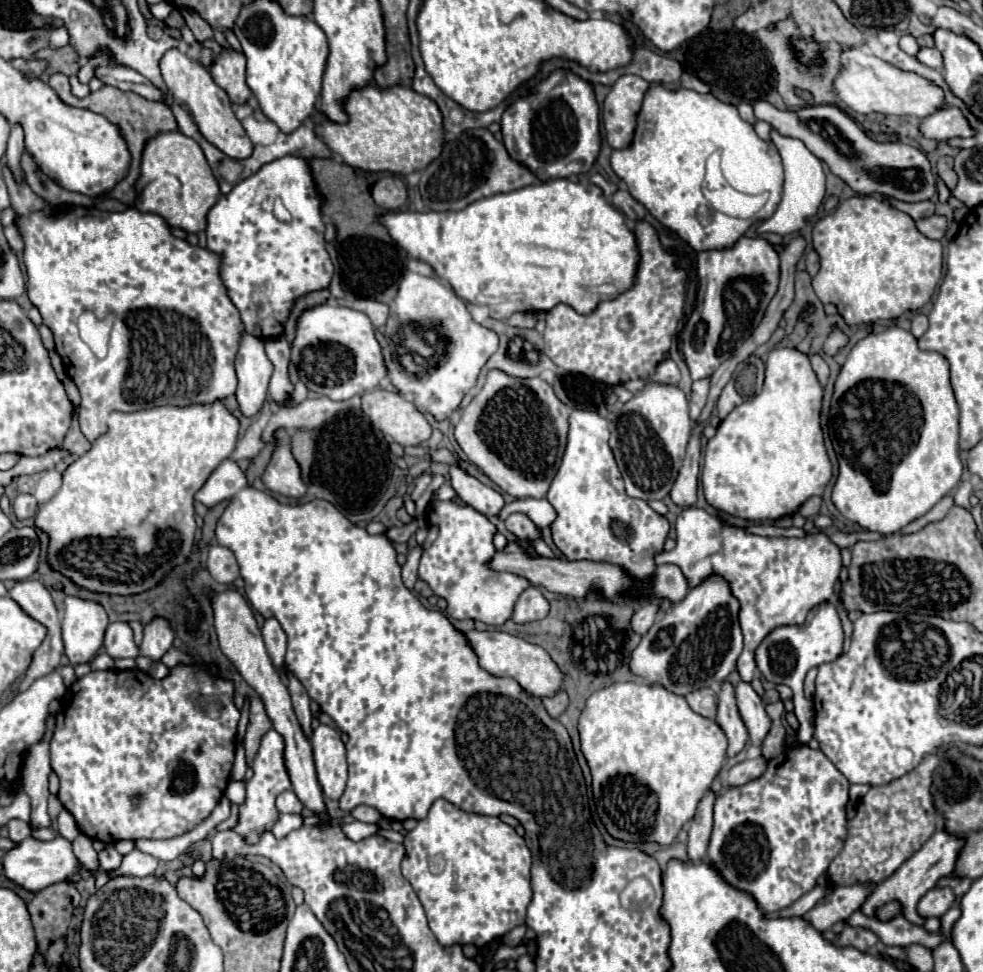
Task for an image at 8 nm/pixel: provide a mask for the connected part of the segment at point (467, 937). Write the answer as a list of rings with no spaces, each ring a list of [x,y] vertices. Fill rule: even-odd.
[[[437,799],[429,815],[405,835],[403,845],[407,849],[403,875],[413,885],[427,913],[429,929],[441,945],[473,943],[481,947],[525,923],[527,905],[531,901],[531,851],[525,845],[525,839],[499,817],[467,813],[449,801]]]

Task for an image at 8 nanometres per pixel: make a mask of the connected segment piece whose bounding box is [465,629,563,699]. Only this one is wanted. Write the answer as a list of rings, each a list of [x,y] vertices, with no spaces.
[[[469,631],[465,633],[471,647],[475,649],[477,657],[479,657],[479,665],[497,675],[497,677],[513,677],[527,693],[535,695],[535,697],[553,697],[555,693],[561,691],[563,687],[563,671],[555,665],[555,661],[551,661],[551,655],[539,647],[539,645],[529,645],[525,639],[519,639],[515,635],[509,633],[501,633],[501,631]]]

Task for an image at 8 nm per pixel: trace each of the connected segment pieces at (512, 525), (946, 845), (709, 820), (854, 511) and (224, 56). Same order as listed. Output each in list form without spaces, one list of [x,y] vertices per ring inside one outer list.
[[[511,513],[507,519],[505,519],[505,525],[507,525],[507,529],[521,541],[521,543],[525,543],[527,539],[539,539],[541,537],[541,533],[539,533],[539,529],[533,525],[533,521],[527,517],[527,515],[523,515],[523,513]]]
[[[937,829],[935,835],[911,857],[907,859],[889,879],[877,883],[873,887],[873,891],[865,897],[865,901],[861,903],[859,911],[867,917],[875,917],[877,915],[877,909],[881,909],[883,905],[891,903],[891,901],[899,901],[901,905],[901,913],[907,921],[915,923],[915,925],[923,925],[923,917],[917,915],[917,901],[919,897],[923,897],[929,889],[935,887],[935,883],[941,879],[941,877],[947,877],[951,875],[953,867],[955,867],[955,859],[957,859],[957,851],[961,849],[963,841],[957,839],[957,837],[951,837],[949,833],[945,833],[943,829]]]
[[[713,793],[705,795],[697,807],[693,821],[691,821],[689,843],[687,843],[689,861],[703,861],[703,857],[707,853],[711,827],[713,827],[713,801],[715,801]]]
[[[893,325],[861,339],[847,355],[835,381],[829,429],[835,431],[839,477],[833,487],[833,503],[843,517],[867,531],[891,535],[923,517],[941,497],[953,491],[961,479],[959,461],[959,407],[949,383],[949,363],[943,355],[921,351],[917,339]]]
[[[227,49],[221,55],[217,55],[211,67],[211,75],[215,83],[223,87],[229,99],[237,105],[245,105],[251,97],[251,89],[245,83],[245,67],[247,67],[245,55]]]

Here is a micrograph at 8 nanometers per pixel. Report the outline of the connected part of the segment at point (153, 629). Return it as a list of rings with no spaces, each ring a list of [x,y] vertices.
[[[155,617],[145,625],[145,637],[139,653],[151,657],[153,661],[159,661],[171,645],[173,645],[173,631],[169,619]]]

